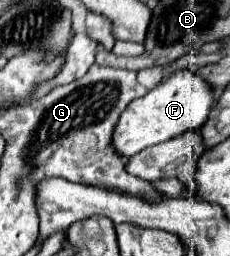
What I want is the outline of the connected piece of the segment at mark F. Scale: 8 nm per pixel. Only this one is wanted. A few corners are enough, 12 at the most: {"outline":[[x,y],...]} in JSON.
{"outline":[[176,71],[120,115],[120,157],[200,129],[212,89]]}

